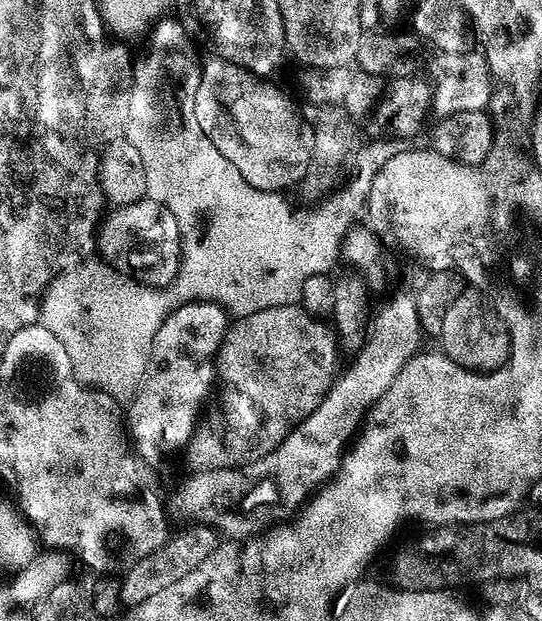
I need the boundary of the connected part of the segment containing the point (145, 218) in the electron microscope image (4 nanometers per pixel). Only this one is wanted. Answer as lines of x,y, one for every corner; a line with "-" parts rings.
138,199
129,205
112,208
110,212
112,213
108,217
106,214
102,218
97,229
97,253
98,249
100,253
98,256
114,269
120,278
130,279
135,283
150,282
150,277
157,276
159,272
168,272
167,274
170,274
173,269
173,249
172,246
171,249
167,246
167,229
169,233
169,225
165,220
164,210
160,209
157,202

